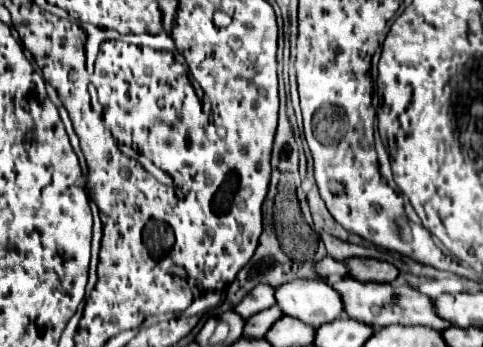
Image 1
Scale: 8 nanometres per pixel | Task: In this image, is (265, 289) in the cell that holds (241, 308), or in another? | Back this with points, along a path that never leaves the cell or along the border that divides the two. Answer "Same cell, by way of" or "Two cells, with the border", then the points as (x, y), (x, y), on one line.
Same cell, by way of (255, 306)

